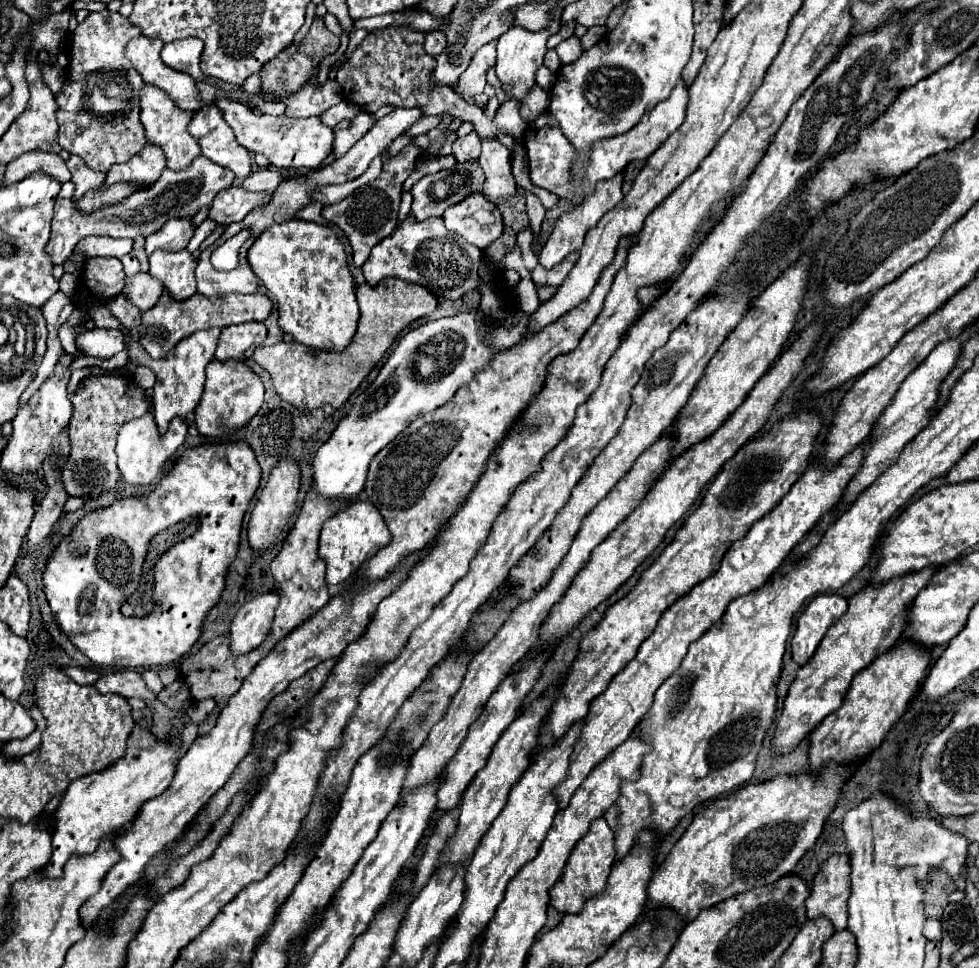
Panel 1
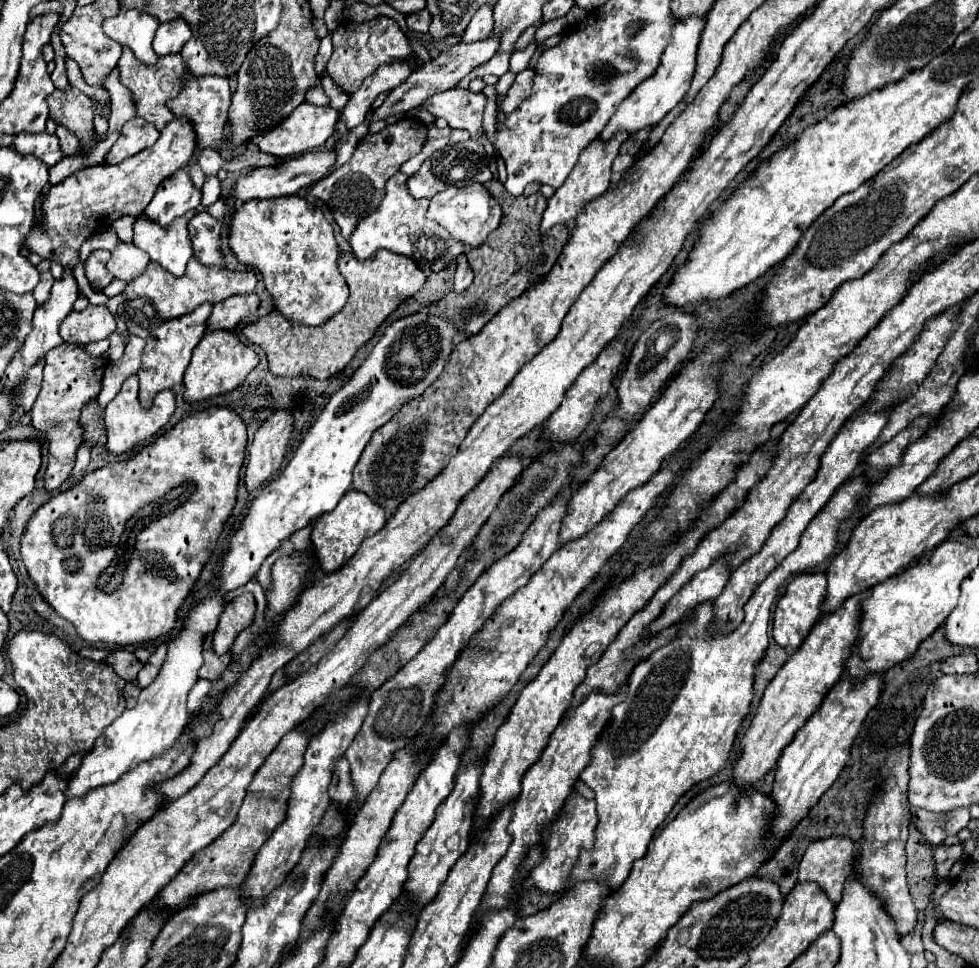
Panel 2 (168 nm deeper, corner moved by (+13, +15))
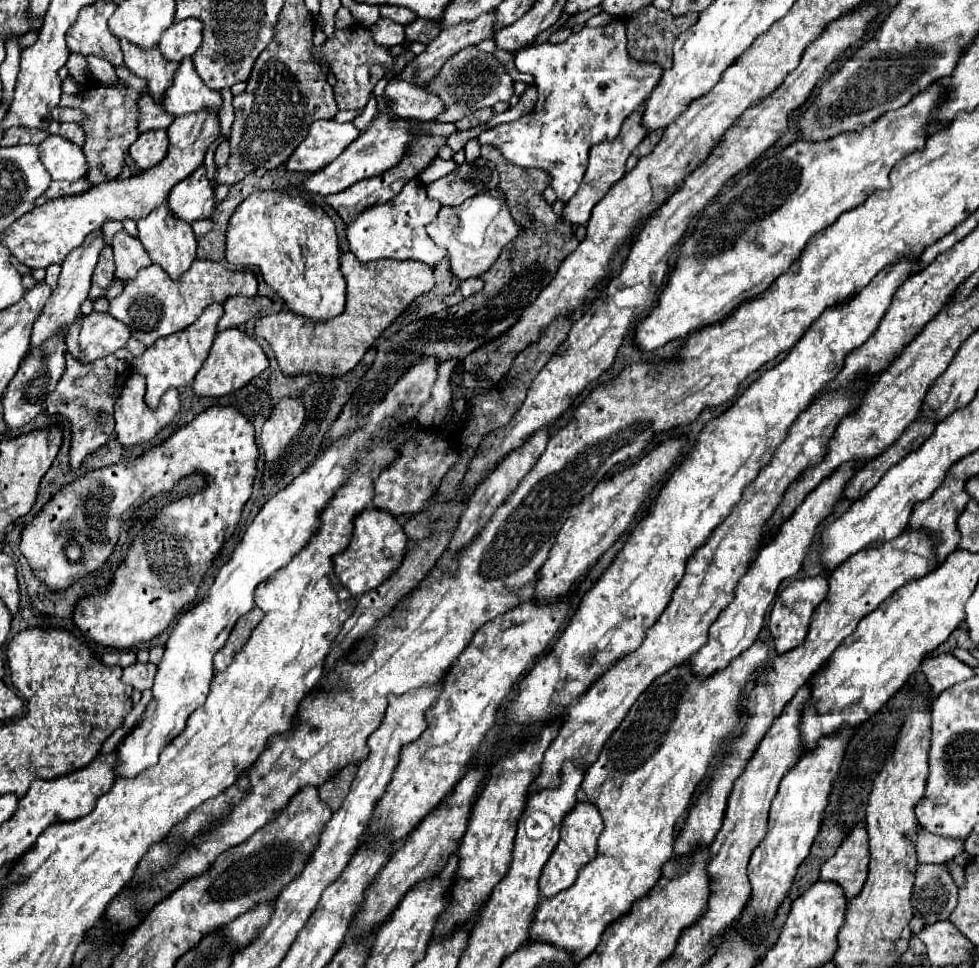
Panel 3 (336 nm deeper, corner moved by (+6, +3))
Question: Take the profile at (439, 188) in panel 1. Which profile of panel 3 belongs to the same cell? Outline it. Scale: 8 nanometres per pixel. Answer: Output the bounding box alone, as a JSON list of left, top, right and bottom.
[426,159,498,205]

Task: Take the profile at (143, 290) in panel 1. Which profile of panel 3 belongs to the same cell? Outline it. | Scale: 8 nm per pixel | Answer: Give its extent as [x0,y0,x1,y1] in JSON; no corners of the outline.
[112,229,152,281]

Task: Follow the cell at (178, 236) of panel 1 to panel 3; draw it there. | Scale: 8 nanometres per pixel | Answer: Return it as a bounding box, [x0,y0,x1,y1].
[168,165,214,223]

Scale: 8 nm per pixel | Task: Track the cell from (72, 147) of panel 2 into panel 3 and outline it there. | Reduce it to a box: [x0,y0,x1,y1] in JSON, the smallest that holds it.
[58,123,84,145]

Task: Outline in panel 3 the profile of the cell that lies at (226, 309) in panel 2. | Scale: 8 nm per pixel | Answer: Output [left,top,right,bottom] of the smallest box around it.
[218,297,272,331]

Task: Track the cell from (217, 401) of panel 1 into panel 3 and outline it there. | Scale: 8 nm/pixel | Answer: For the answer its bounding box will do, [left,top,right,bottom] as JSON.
[192,329,268,397]

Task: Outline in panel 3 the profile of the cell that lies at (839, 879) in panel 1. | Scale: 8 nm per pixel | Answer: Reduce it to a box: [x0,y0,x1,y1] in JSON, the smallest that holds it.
[820,823,868,899]

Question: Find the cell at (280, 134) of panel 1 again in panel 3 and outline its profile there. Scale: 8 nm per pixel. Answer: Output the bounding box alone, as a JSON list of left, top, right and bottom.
[286,119,360,173]

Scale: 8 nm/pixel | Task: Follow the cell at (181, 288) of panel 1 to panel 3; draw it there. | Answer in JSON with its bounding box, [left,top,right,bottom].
[136,203,196,279]

